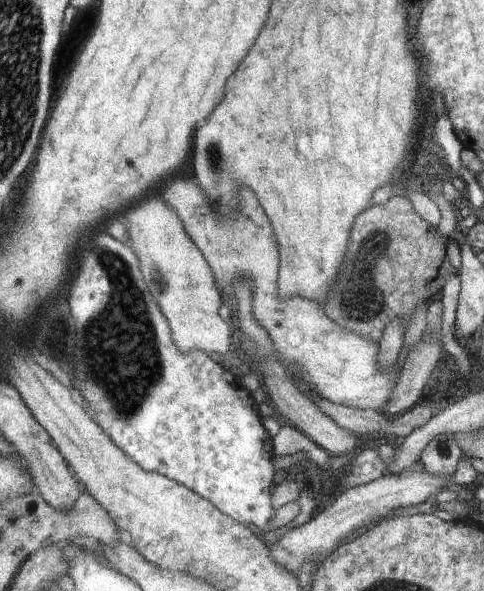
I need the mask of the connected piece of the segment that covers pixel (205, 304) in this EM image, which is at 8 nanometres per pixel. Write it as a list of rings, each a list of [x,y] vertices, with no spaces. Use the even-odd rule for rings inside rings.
[[[159,193],[127,208],[120,217],[126,225],[127,244],[138,257],[145,285],[167,320],[175,345],[184,354],[204,351],[225,355],[229,351],[231,329],[217,315],[217,307],[221,305],[217,282],[202,250],[186,232],[178,213]]]

